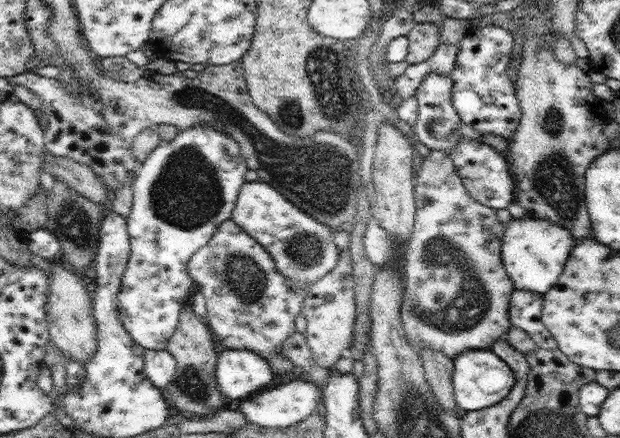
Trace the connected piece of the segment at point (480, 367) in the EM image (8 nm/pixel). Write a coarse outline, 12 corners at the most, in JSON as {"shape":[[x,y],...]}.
{"shape":[[489,348],[453,362],[461,413],[501,402],[515,385],[510,366]]}

